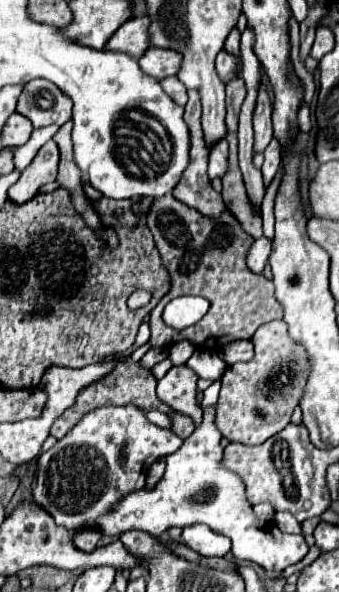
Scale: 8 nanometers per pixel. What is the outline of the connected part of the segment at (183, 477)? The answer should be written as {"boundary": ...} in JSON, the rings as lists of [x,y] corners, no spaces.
{"boundary":[[[214,380],[204,390],[204,422],[184,440],[178,452],[166,458],[166,472],[156,488],[142,488],[128,494],[124,500],[114,504],[112,512],[104,514],[96,522],[90,522],[90,526],[100,528],[102,534],[108,536],[120,536],[126,530],[144,530],[152,536],[162,536],[172,526],[184,528],[204,522],[232,540],[232,554],[236,558],[256,562],[268,572],[282,572],[286,566],[296,564],[306,556],[308,544],[300,534],[282,534],[276,524],[272,526],[272,522],[256,520],[250,502],[246,500],[242,480],[234,472],[222,468],[222,434],[214,426],[214,404],[218,400],[218,390],[220,380]]]}

